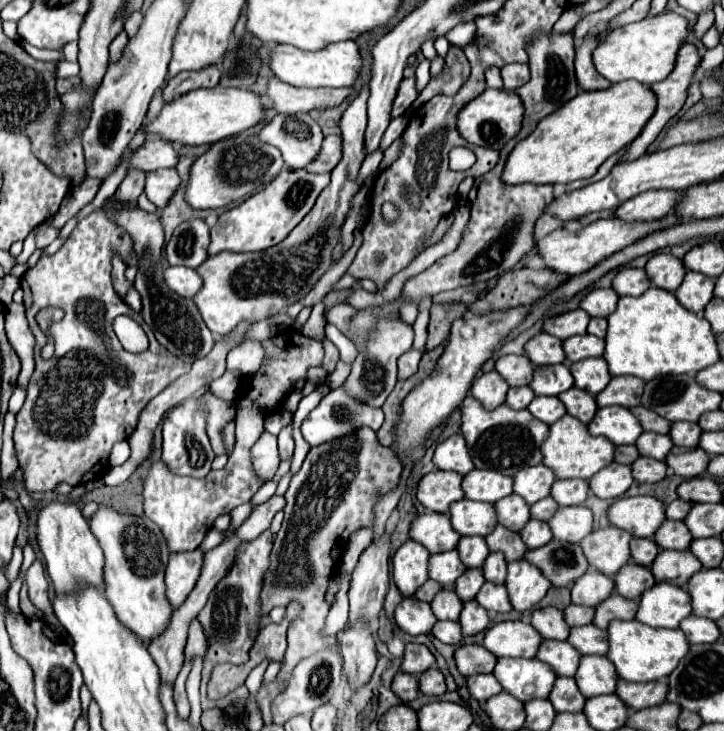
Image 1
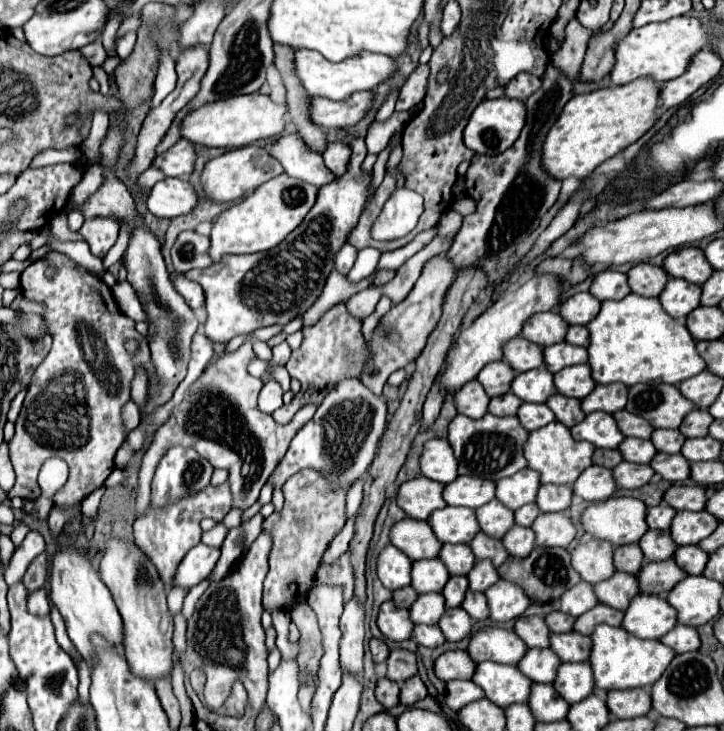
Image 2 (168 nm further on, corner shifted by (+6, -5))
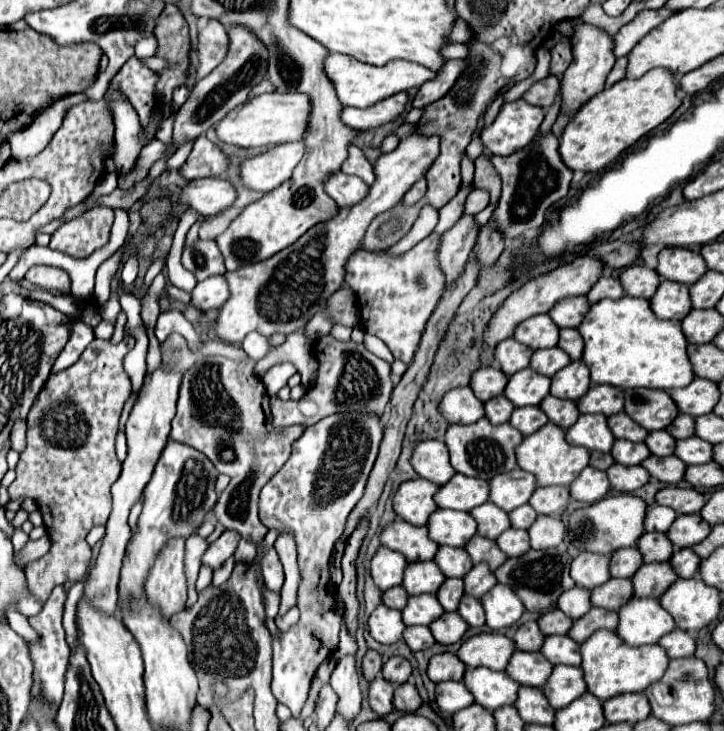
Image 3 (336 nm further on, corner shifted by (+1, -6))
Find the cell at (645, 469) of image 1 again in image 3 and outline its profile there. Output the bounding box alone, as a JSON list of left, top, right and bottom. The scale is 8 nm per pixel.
[605,464,649,492]

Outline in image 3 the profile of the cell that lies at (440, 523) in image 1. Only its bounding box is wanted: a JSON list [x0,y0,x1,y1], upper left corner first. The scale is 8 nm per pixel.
[379,518,439,562]

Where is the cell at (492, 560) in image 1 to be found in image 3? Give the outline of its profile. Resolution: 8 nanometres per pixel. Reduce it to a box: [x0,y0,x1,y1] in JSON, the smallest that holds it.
[463,562,497,598]

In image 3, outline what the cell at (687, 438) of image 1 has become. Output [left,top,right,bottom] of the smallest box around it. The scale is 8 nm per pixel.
[645,430,675,456]

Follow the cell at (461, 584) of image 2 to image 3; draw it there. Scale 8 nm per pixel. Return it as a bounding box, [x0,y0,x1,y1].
[435,578,463,612]

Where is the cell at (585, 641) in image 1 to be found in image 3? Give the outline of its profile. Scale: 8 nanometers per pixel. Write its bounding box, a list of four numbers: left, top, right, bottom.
[539,636,581,666]

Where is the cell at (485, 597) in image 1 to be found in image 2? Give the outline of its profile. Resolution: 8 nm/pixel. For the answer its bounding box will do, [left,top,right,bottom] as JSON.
[462,591,490,621]

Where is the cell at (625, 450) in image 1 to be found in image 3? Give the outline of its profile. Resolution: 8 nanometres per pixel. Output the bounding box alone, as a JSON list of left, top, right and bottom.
[589,452,615,470]

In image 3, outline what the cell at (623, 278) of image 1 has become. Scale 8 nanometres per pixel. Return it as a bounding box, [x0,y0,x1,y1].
[585,276,623,304]

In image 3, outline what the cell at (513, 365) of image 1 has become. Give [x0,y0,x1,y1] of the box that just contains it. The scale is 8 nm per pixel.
[469,366,507,402]

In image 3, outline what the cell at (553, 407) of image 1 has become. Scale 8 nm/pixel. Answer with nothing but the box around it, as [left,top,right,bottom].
[509,406,549,436]

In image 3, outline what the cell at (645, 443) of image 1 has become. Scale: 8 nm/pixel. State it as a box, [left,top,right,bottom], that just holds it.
[611,440,651,464]

